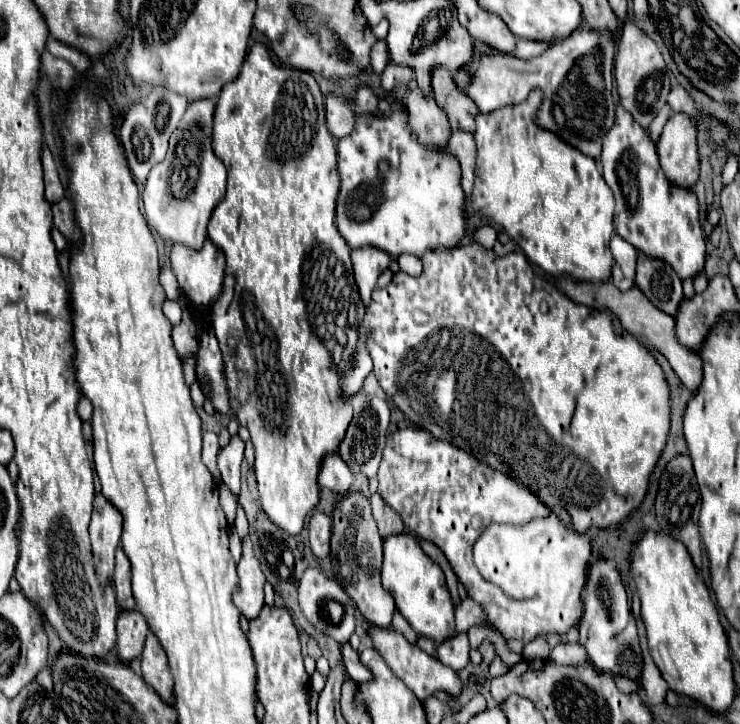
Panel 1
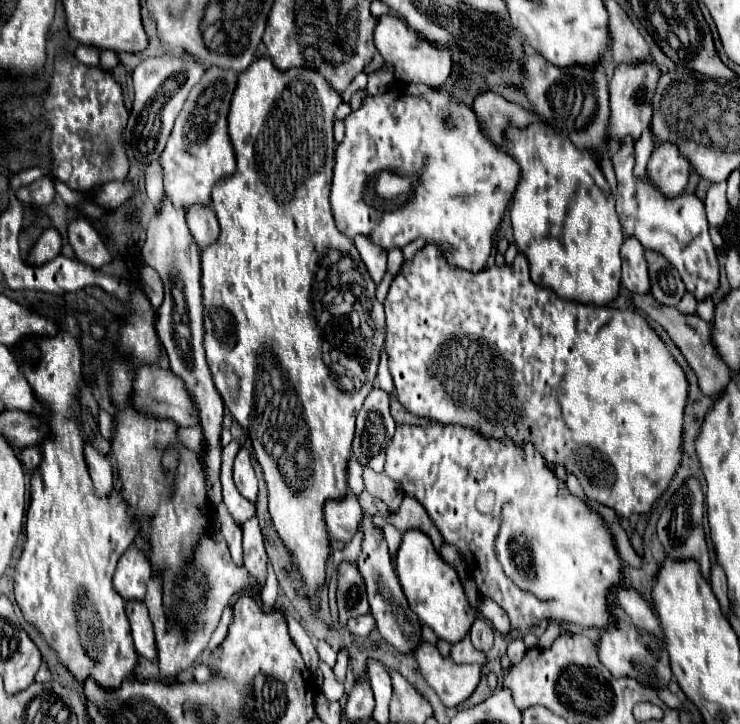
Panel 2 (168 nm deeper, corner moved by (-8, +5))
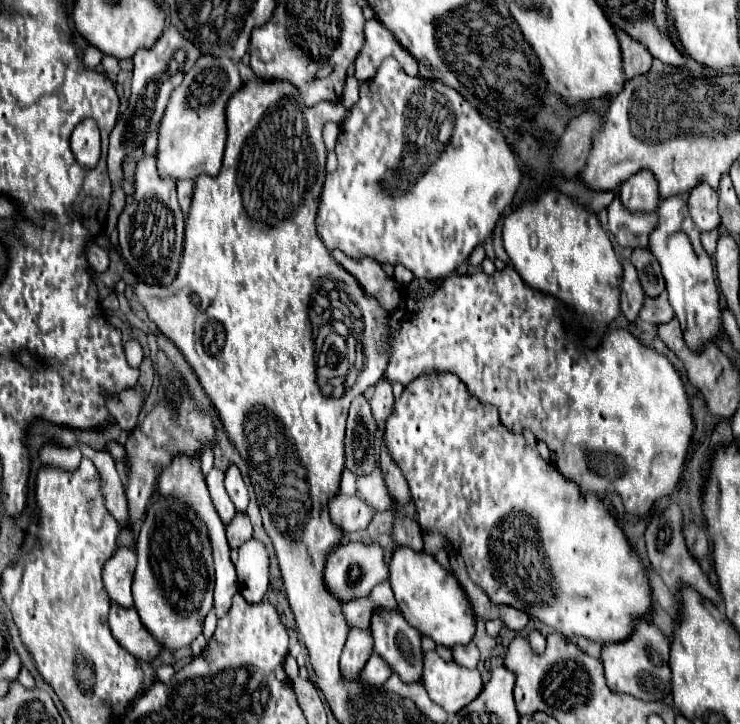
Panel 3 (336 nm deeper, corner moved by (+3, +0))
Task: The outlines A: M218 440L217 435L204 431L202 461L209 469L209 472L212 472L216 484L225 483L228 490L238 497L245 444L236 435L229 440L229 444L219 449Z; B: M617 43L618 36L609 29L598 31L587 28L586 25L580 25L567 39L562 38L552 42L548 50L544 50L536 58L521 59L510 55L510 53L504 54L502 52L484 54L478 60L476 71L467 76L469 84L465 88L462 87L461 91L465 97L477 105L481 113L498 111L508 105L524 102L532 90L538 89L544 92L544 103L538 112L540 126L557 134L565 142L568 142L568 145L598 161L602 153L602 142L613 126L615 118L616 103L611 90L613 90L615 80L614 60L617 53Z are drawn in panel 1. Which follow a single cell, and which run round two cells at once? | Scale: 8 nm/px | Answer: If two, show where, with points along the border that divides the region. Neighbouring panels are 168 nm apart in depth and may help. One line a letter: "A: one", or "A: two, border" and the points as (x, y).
A: two, border (220, 449), (216, 453), (216, 464), (222, 482)
B: one

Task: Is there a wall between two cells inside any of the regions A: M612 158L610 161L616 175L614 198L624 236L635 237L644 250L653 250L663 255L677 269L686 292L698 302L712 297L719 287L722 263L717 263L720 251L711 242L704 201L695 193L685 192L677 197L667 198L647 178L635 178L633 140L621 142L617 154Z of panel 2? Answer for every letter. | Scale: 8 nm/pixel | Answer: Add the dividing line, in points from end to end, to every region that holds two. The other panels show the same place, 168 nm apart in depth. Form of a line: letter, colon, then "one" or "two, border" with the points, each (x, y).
A: one

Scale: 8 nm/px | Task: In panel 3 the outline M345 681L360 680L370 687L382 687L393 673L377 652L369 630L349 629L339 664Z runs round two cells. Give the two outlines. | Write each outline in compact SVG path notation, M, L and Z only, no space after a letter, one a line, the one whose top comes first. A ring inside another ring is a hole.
M349 629L339 664L345 681L360 680L361 672L374 651L373 639L369 630Z
M373 651L361 672L360 681L366 686L382 687L392 673L393 670L388 666L388 663Z

